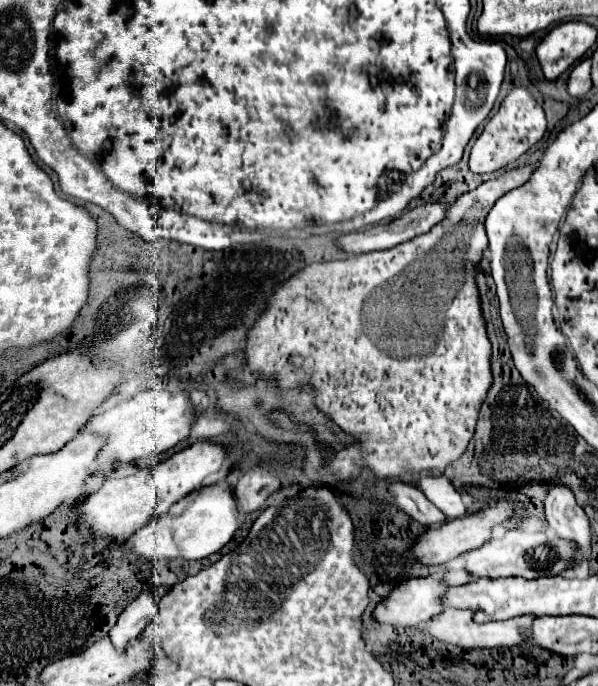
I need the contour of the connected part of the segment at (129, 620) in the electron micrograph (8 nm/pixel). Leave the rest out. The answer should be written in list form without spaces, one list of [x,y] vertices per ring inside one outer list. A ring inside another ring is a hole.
[[[158,587],[156,591],[144,591],[136,601],[132,601],[124,609],[118,623],[108,633],[112,645],[120,653],[124,653],[124,649],[128,647],[128,641],[136,639],[144,631],[144,627],[150,623],[152,613],[156,613],[156,597],[164,595],[166,591],[168,587]]]

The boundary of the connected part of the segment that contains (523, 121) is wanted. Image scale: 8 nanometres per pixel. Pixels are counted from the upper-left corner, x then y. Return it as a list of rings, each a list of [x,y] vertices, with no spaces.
[[[512,89],[508,97],[502,101],[498,113],[486,123],[484,131],[478,135],[470,153],[470,171],[484,175],[506,167],[508,163],[524,155],[536,141],[540,141],[544,131],[546,117],[542,107],[532,99],[532,95],[526,89]]]

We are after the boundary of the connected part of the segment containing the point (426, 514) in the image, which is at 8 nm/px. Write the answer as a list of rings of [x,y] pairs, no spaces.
[[[396,481],[390,487],[390,491],[396,499],[396,505],[402,511],[406,511],[412,519],[416,519],[418,523],[426,527],[440,527],[442,523],[448,521],[448,517],[432,501],[428,501],[428,497],[420,489],[406,485],[402,481]]]

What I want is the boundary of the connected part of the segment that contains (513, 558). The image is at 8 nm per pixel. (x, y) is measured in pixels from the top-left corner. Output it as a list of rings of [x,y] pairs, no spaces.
[[[510,529],[500,539],[490,539],[482,547],[472,549],[464,553],[464,569],[472,579],[478,577],[524,577],[524,579],[538,579],[548,575],[560,575],[564,569],[568,569],[568,561],[572,559],[572,545],[568,541],[560,541],[554,533],[528,533],[522,529]]]

